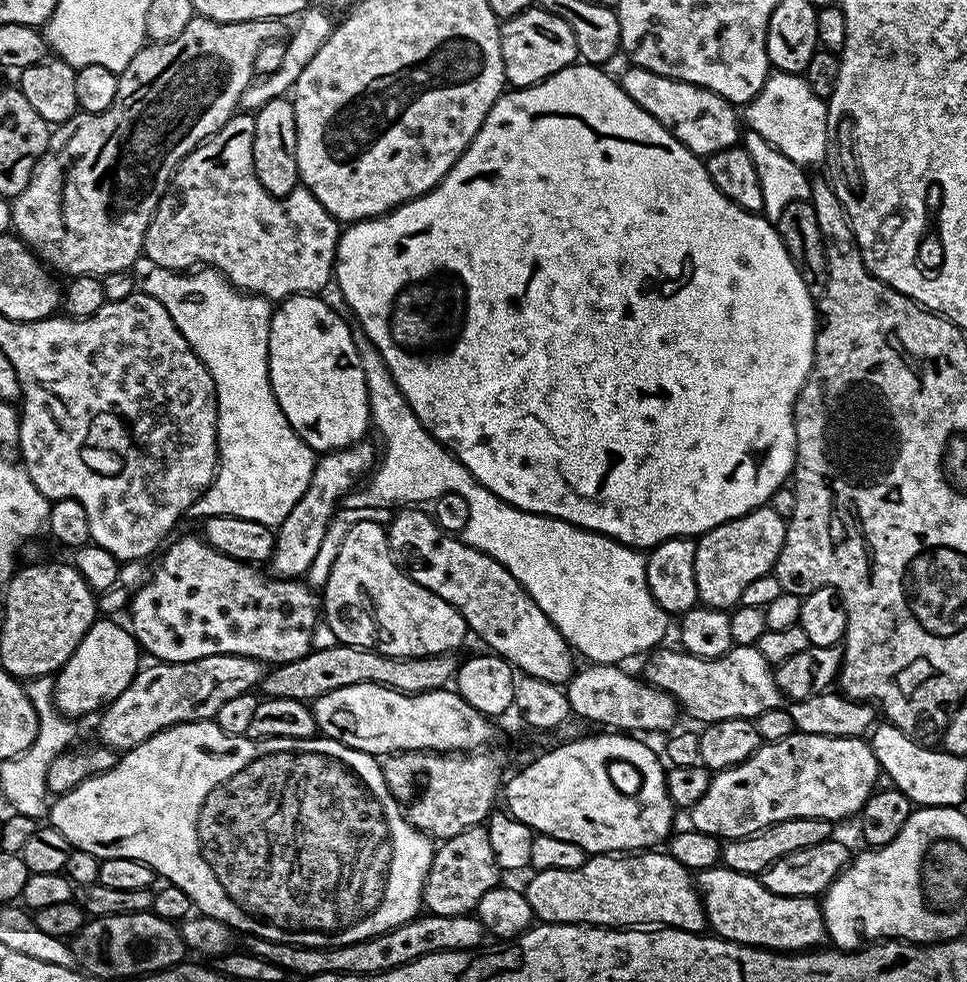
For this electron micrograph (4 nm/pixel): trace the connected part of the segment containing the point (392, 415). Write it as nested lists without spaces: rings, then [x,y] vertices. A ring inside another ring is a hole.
[[[358,326],[353,327],[352,337],[366,378],[370,424],[373,429],[377,428],[380,431],[380,436],[384,439],[384,448],[382,444],[382,451],[367,479],[344,495],[343,507],[350,510],[396,510],[401,506],[424,506],[424,503],[427,505],[429,502],[435,502],[443,492],[462,494],[462,498],[466,498],[466,506],[470,506],[470,518],[466,521],[466,530],[462,534],[464,543],[506,566],[506,570],[514,574],[514,578],[526,589],[530,598],[534,598],[542,614],[546,614],[554,627],[560,631],[562,638],[566,638],[568,645],[579,655],[581,652],[585,656],[585,661],[620,666],[625,663],[623,660],[628,660],[639,652],[651,653],[657,646],[665,643],[664,635],[668,632],[670,616],[662,610],[662,606],[658,606],[658,602],[654,602],[654,594],[650,594],[646,582],[646,556],[643,551],[628,548],[625,544],[602,535],[601,532],[587,532],[585,528],[575,528],[565,520],[539,516],[536,512],[516,508],[513,504],[498,498],[498,494],[482,486],[482,482],[478,482],[478,478],[470,474],[467,466],[441,441],[428,433],[422,422],[418,422],[410,402],[406,402],[402,390],[398,390],[394,378],[385,368],[366,330]]]

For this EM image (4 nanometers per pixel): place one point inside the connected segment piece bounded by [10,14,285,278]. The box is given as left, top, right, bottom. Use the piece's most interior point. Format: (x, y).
(85, 211)

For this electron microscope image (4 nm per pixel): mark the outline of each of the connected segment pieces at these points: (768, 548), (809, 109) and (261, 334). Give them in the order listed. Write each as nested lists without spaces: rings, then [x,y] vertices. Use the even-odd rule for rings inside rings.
[[[770,506],[755,508],[744,516],[727,520],[722,526],[704,533],[696,540],[694,554],[694,582],[698,582],[698,601],[705,608],[723,608],[731,610],[740,604],[742,590],[750,586],[757,578],[769,575],[775,569],[776,559],[784,545],[786,520],[779,516]]]
[[[769,71],[762,90],[743,109],[747,127],[762,134],[770,146],[777,148],[795,164],[809,166],[816,164],[830,152],[830,129],[828,126],[828,105],[818,98],[814,90],[804,81],[803,75],[795,72]]]
[[[155,266],[149,269],[144,280],[142,276],[142,291],[166,306],[166,314],[174,318],[174,326],[178,326],[182,338],[186,338],[196,357],[206,366],[216,387],[216,479],[194,502],[191,515],[233,516],[279,526],[286,514],[298,506],[298,498],[306,494],[318,456],[309,444],[302,442],[286,414],[282,414],[282,406],[278,406],[278,398],[274,398],[272,383],[268,380],[268,335],[273,305],[262,296],[236,288],[215,270],[180,271]]]

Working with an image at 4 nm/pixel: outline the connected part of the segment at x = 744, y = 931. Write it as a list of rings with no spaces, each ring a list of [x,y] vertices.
[[[717,866],[708,868],[695,877],[700,889],[700,901],[704,904],[704,913],[708,916],[708,928],[721,940],[732,940],[736,944],[748,944],[752,948],[766,948],[769,952],[802,953],[816,950],[820,943],[828,940],[828,931],[824,925],[823,907],[813,897],[799,896],[786,898],[778,894],[770,894],[759,878],[738,874],[734,870]]]

